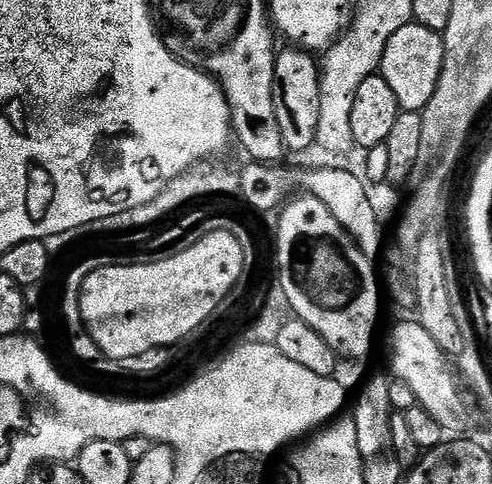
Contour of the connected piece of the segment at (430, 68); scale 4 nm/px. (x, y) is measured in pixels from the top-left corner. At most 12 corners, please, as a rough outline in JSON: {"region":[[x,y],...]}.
{"region":[[408,23],[387,41],[379,74],[401,111],[424,111],[445,41]]}

